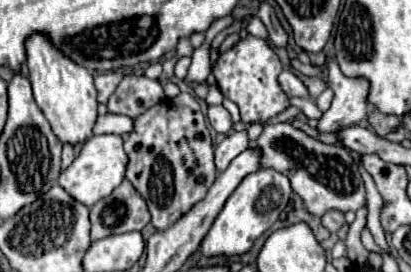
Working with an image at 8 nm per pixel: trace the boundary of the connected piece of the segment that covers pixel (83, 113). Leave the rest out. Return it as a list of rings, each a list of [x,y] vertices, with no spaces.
[[[35,34],[27,42],[27,66],[29,66],[29,80],[33,86],[33,96],[43,110],[45,118],[49,120],[55,136],[61,142],[71,146],[79,146],[93,136],[93,126],[97,120],[97,92],[93,86],[93,76],[87,68],[75,64],[73,60],[65,58],[59,50],[55,50],[45,36]]]

